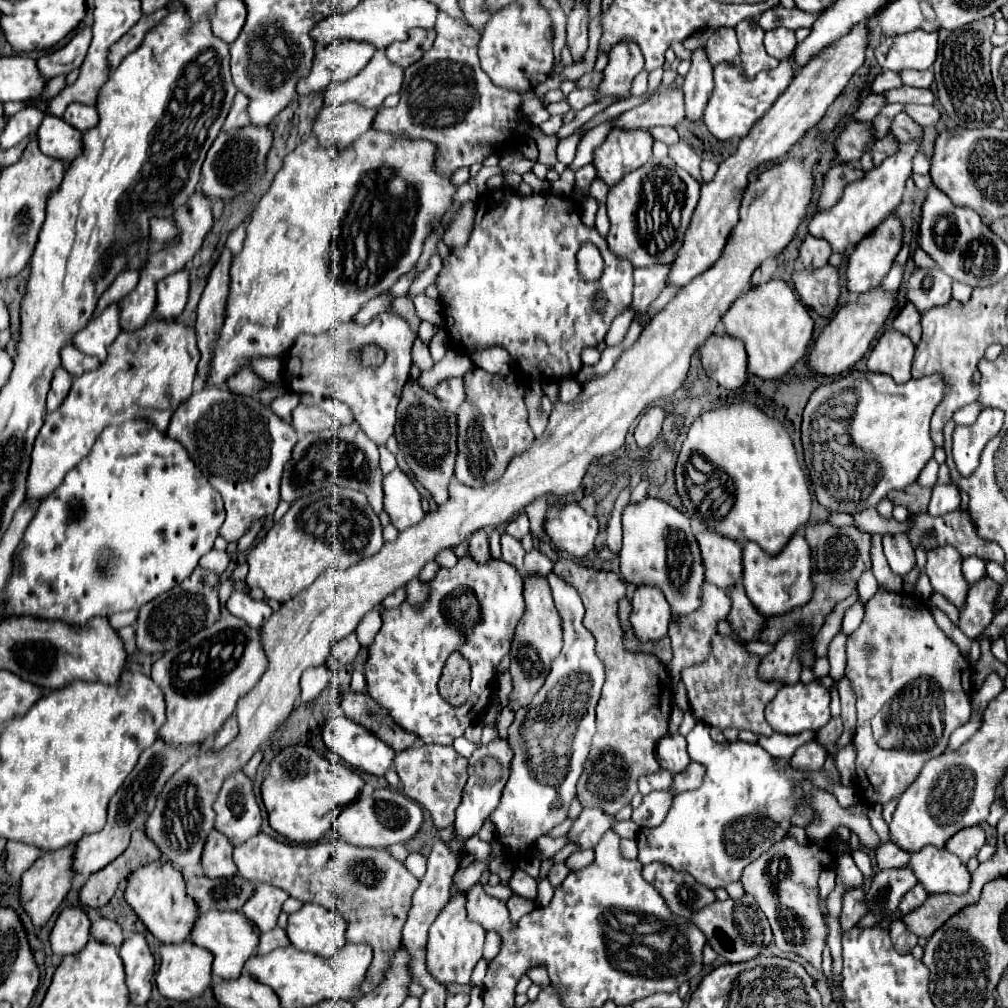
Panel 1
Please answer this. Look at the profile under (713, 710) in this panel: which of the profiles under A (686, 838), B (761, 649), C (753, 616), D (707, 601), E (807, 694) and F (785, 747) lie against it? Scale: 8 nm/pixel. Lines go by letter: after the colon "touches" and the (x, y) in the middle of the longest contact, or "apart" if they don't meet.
A: touches (704, 722)
B: touches (748, 651)
C: touches (738, 638)
D: touches (701, 660)
E: touches (766, 707)
F: touches (765, 736)

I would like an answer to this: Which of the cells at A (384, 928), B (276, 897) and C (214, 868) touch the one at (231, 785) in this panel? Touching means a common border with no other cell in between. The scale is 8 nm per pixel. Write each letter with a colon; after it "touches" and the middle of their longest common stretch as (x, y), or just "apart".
A: touches (247, 840)
B: apart
C: touches (225, 836)

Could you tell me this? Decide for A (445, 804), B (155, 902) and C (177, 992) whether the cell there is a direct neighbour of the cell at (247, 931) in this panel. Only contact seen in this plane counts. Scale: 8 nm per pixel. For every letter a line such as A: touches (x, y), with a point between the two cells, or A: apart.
A: apart
B: touches (192, 925)
C: touches (208, 950)

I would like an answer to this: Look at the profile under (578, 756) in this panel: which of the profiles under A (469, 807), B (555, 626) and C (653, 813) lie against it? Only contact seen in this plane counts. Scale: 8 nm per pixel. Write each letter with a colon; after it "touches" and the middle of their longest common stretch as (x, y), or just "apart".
A: touches (508, 777)
B: touches (561, 646)
C: apart

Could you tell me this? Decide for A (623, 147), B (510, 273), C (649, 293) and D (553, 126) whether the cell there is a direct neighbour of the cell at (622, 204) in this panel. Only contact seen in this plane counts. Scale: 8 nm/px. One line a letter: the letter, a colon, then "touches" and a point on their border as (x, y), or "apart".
A: touches (631, 172)
B: touches (618, 254)
C: touches (651, 265)
D: apart

